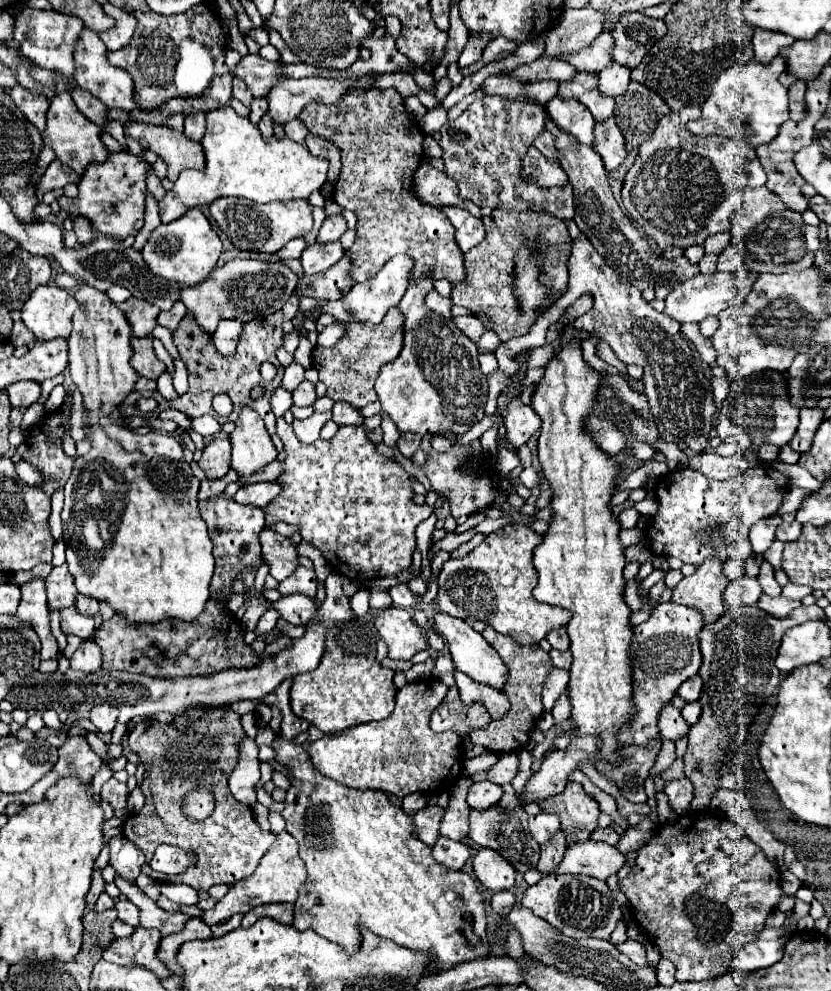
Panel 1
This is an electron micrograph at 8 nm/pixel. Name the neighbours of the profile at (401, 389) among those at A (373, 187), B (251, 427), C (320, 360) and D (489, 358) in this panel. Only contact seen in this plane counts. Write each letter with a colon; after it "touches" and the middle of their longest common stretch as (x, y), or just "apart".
A: touches (423, 276)
B: apart
C: touches (395, 357)
D: touches (480, 366)

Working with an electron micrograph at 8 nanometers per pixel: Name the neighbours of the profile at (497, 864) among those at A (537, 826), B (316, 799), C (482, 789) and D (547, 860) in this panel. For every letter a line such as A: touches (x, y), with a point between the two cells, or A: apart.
A: apart
B: touches (476, 879)
C: apart
D: apart

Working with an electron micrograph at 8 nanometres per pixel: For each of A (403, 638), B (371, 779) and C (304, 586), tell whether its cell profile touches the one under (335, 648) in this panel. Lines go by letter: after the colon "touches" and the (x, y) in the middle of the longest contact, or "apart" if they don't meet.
A: touches (375, 626)
B: touches (367, 722)
C: apart

